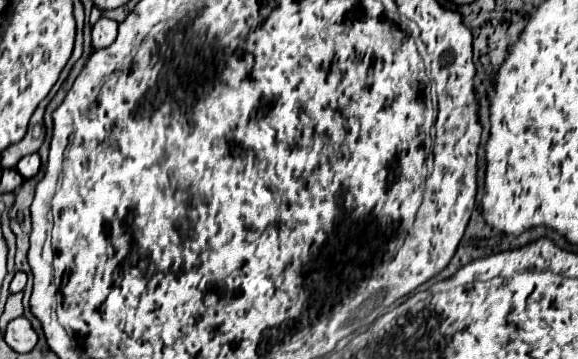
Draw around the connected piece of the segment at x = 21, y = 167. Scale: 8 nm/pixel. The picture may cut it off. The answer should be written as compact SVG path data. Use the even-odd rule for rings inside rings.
M29 154L29 156L25 156L25 158L17 164L17 170L19 170L21 176L27 180L27 178L33 178L33 176L39 172L39 166L41 166L39 154Z

